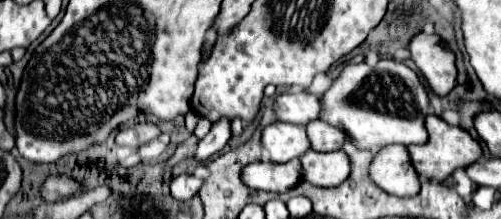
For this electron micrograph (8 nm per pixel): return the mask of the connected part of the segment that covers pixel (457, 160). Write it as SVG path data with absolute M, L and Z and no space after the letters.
M429 115L425 119L425 129L429 131L429 141L423 143L423 145L409 145L407 147L407 151L411 155L411 163L413 163L415 171L421 177L425 177L425 179L435 177L437 181L445 181L455 169L467 167L467 165L471 165L473 161L477 161L481 157L479 143L465 129L453 127L437 115Z

